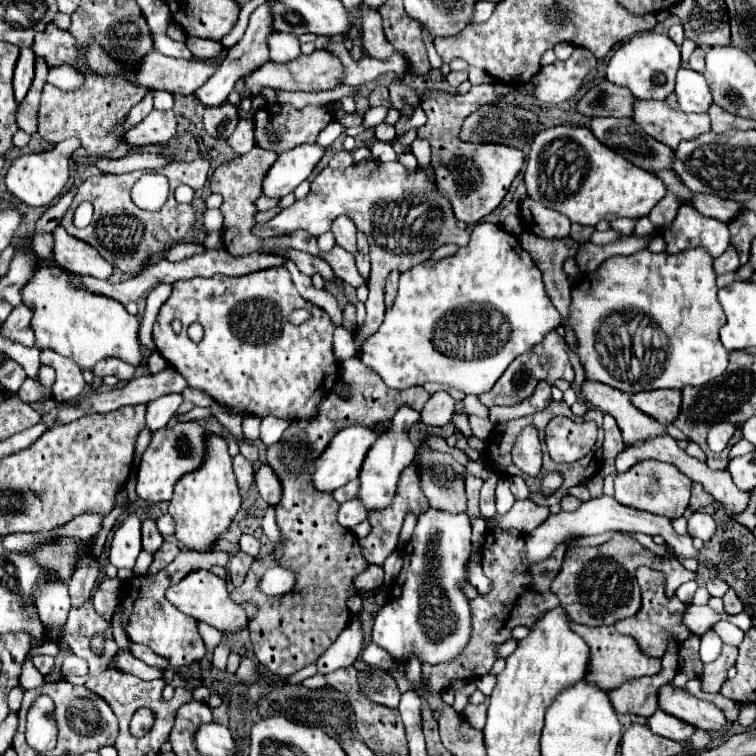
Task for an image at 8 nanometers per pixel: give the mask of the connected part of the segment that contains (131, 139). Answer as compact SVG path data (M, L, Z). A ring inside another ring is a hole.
M152 110L140 124L136 124L126 138L126 144L170 144L176 134L176 116L172 110Z

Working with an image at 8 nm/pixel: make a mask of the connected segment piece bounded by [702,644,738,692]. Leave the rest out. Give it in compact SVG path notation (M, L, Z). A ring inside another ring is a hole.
M722 646L720 656L704 666L704 674L702 674L702 688L706 692L718 692L722 682L726 680L726 672L736 664L736 656L738 656L738 648L736 646Z

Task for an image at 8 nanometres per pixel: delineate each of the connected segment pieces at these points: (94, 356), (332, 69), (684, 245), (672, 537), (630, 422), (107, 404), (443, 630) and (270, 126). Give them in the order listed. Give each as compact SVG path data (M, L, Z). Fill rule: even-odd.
M24 238L20 242L26 248L34 262L34 274L30 282L22 288L22 304L32 310L32 330L36 336L38 350L54 350L60 356L76 362L82 370L83 378L90 384L94 380L92 368L96 362L116 356L130 364L138 364L142 354L138 346L138 320L136 316L128 314L128 310L116 302L114 298L94 294L84 286L74 286L70 280L76 276L64 268L60 268L54 258L40 258L34 252L32 240Z
M316 50L310 56L300 54L294 62L288 64L272 64L266 62L262 68L258 68L254 74L250 74L246 78L252 94L258 94L258 90L262 86L272 86L272 88L280 88L280 90L304 90L304 92L322 92L322 90L332 90L336 86L342 86L344 80L344 68L340 58L336 58L334 54L330 54L328 50Z
M682 204L676 218L660 234L668 254L678 254L690 248L704 248L712 258L718 258L730 244L728 226L716 218L702 216L690 204Z
M600 496L588 502L582 502L578 510L574 512L558 512L558 514L550 514L546 518L544 524L540 524L536 530L532 530L526 536L526 548L524 548L524 558L530 564L538 564L544 562L552 556L552 552L556 550L558 544L564 544L566 540L570 540L572 536L592 536L592 534L606 534L606 532L616 532L616 530L628 530L628 532L644 532L644 534L660 534L668 546L672 546L676 550L678 556L684 558L698 558L704 560L700 556L700 552L694 550L692 546L692 538L690 536L680 536L672 530L670 526L670 518L662 518L650 512L642 512L642 510L634 510L634 508L626 508L620 502L616 502L614 498L608 496Z
M586 378L580 386L580 396L590 406L614 416L626 444L634 444L642 438L652 438L658 434L666 434L664 426L658 420L650 418L648 414L632 406L630 394L626 392L620 392L602 382L592 382Z
M166 368L158 374L144 374L138 378L132 378L128 384L112 388L110 392L98 394L98 396L88 396L82 400L76 408L62 408L58 412L58 418L62 424L72 422L76 418L82 418L86 414L98 414L98 412L112 412L118 410L120 406L128 404L148 404L150 400L170 394L170 392L182 392L186 388L186 380L174 370Z
M428 510L418 516L418 524L410 542L404 546L404 566L390 588L386 606L376 614L372 628L372 642L384 648L394 662L408 662L416 658L420 664L442 664L454 660L468 644L472 632L472 614L468 598L464 596L464 584L468 584L468 564L472 552L472 526L466 514L446 514L440 510Z
M266 104L255 114L256 144L260 144L262 148L270 148L276 154L286 152L286 150L300 146L300 144L314 144L318 132L332 120L330 114L326 114L324 106L306 106L304 110L296 110L290 104L274 104L274 106L270 106L270 112L268 112L268 104ZM272 134L276 134L278 140L270 140Z

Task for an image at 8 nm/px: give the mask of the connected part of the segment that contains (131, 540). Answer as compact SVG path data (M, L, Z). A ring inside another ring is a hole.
M130 514L114 532L108 560L116 568L132 570L140 550L142 550L142 544L140 544L140 520L134 514Z

